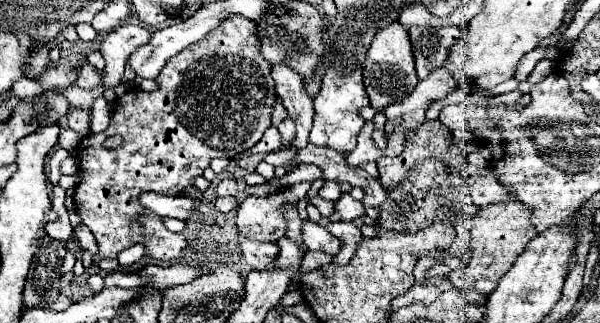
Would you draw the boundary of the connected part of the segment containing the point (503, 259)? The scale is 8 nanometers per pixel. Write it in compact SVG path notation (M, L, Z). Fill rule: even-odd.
M509 192L513 200L509 202L495 202L489 206L483 206L471 220L471 262L463 268L457 268L455 274L449 274L449 280L453 286L461 292L475 290L483 296L489 296L491 290L495 290L495 282L511 268L511 262L519 254L523 254L527 242L537 236L535 226L531 224L533 208L525 206L517 200L513 192Z

